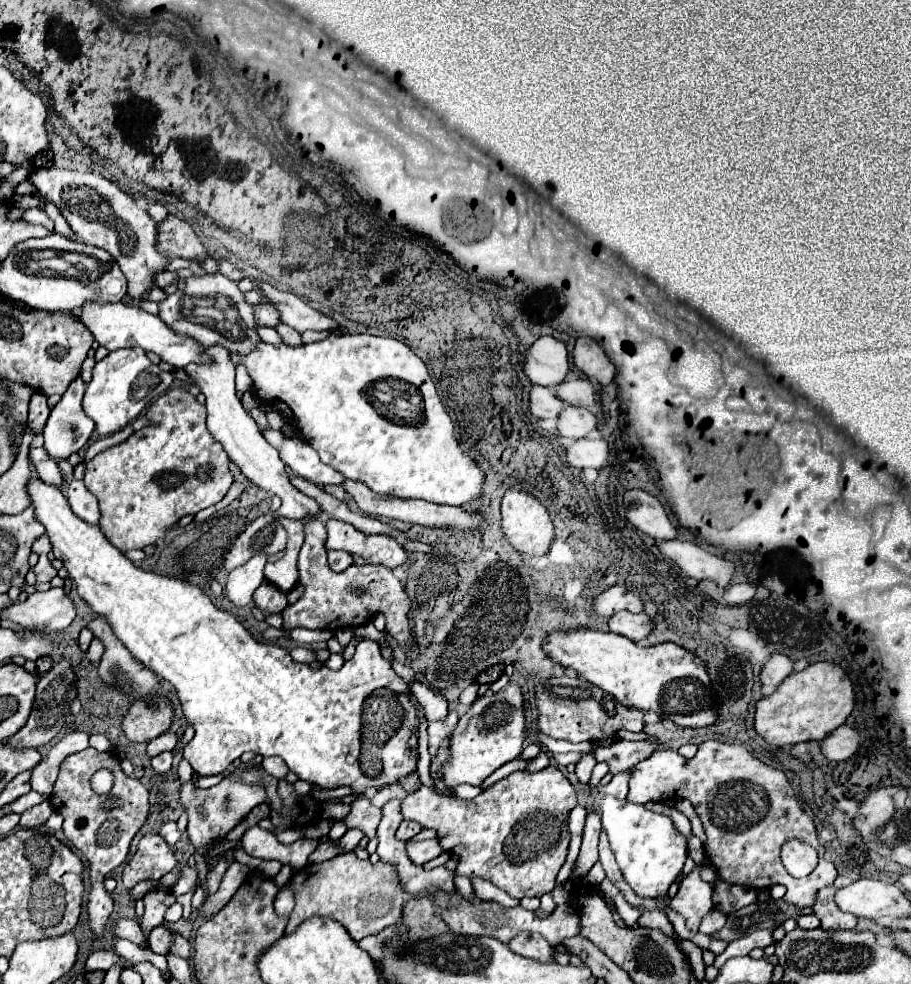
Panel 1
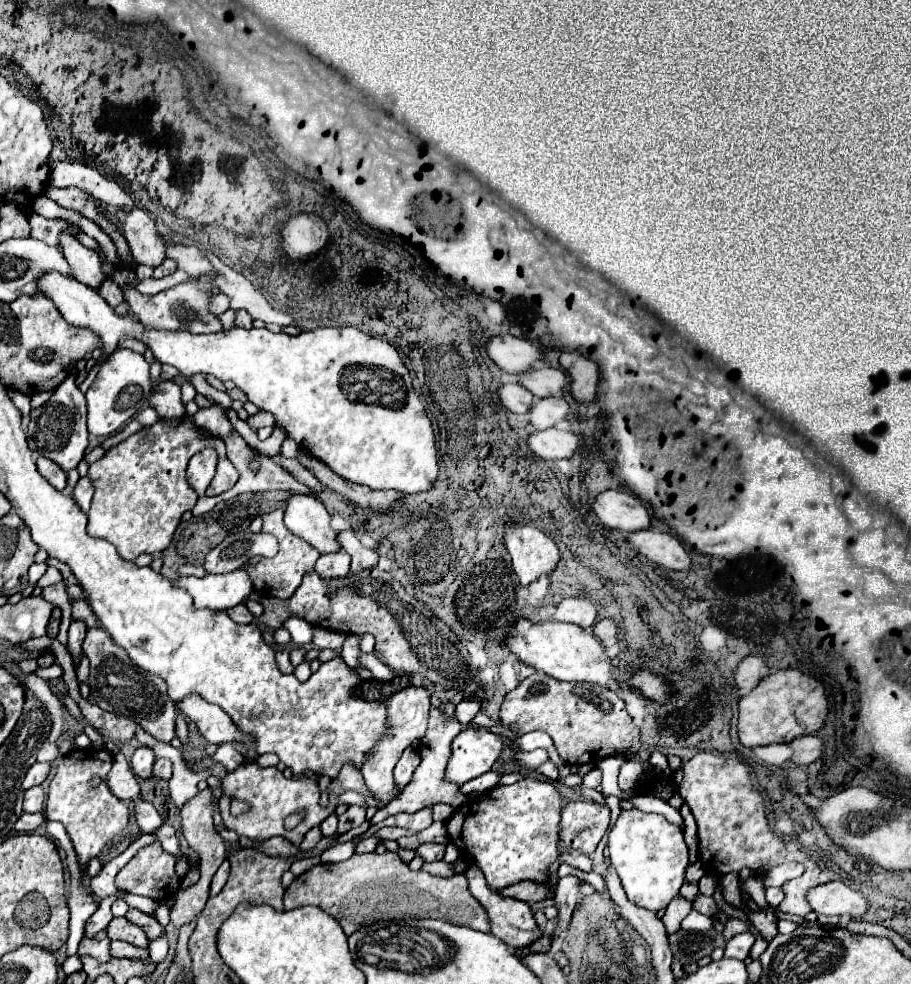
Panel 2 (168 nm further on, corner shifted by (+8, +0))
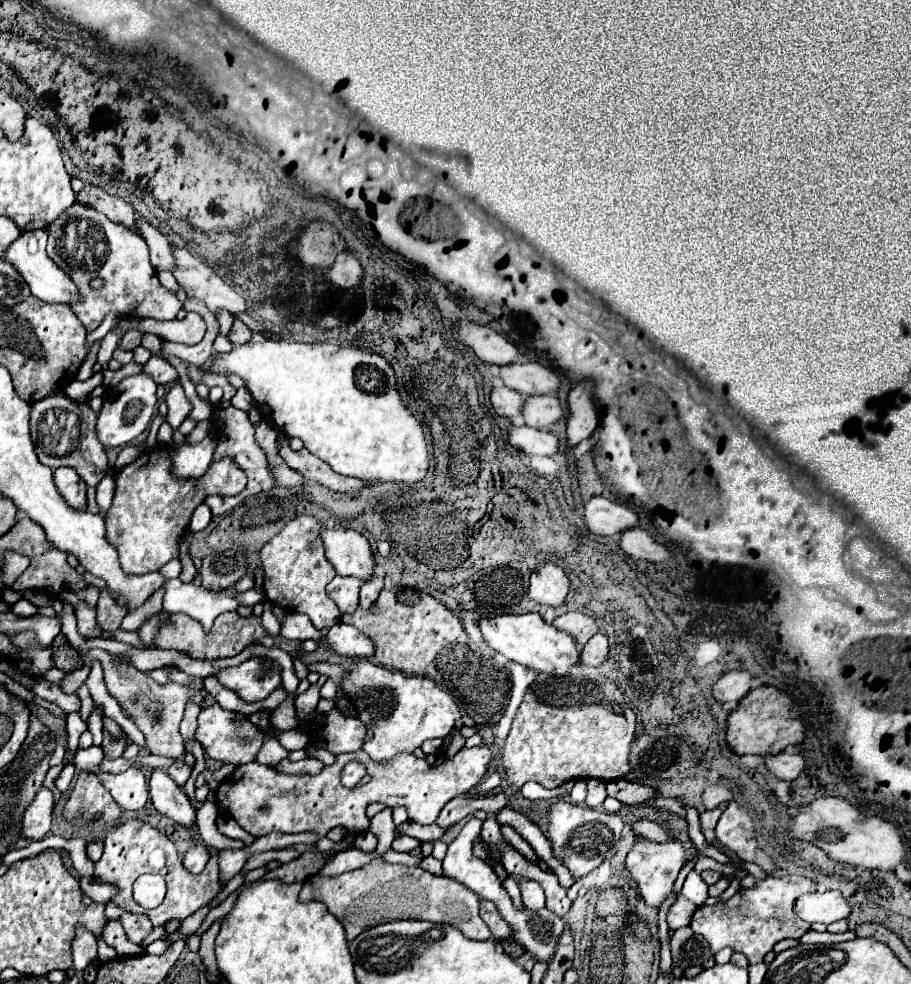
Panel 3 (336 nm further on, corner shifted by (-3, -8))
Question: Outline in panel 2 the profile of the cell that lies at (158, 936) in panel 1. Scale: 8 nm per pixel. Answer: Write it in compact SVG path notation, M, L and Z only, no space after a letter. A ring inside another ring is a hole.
M113 918L107 926L107 934L109 934L109 940L125 940L139 948L149 946L149 938L143 932L143 928L137 928L127 918Z

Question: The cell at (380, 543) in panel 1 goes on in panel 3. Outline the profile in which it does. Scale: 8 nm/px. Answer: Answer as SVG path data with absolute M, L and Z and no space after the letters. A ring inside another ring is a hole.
M374 576L372 580L368 580L368 584L364 584L362 590L360 590L360 606L372 608L374 602L378 600L382 588L384 588L384 580L380 576Z

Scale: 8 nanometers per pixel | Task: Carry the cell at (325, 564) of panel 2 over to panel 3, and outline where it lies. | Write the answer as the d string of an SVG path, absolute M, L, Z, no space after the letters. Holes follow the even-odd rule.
M336 576L330 584L328 584L328 596L336 602L336 606L340 608L342 614L350 614L358 608L358 592L360 592L360 582L356 582L354 578L342 578Z

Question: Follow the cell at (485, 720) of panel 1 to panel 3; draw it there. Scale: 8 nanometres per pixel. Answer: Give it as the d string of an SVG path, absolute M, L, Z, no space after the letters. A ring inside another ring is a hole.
M488 746L462 748L452 760L448 760L448 764L428 768L424 758L416 758L410 752L400 752L390 762L380 764L374 762L364 750L358 750L358 752L338 754L336 762L332 766L324 766L316 776L312 774L292 776L286 772L278 772L272 766L258 764L254 760L236 766L236 770L220 784L220 788L216 790L216 806L220 806L222 812L230 814L254 838L270 832L296 834L306 830L314 830L320 836L326 836L328 830L336 826L346 828L352 836L358 836L364 834L370 826L366 808L368 804L374 802L382 802L388 808L404 806L412 822L432 824L436 822L446 802L450 802L452 798L468 792L478 782L482 782L490 758L492 750ZM352 760L360 760L366 764L372 782L350 790L340 784L340 770Z

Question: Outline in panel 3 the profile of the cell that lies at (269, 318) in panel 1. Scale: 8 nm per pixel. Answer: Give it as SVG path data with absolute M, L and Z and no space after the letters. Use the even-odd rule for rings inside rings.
M234 318L232 328L228 332L228 340L232 344L246 344L246 342L250 342L250 338L252 338L252 330L244 322L240 322L238 318Z

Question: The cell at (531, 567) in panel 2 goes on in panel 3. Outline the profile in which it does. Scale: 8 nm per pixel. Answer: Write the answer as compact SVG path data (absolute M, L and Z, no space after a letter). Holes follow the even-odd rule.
M546 562L530 576L530 598L544 606L562 606L568 594L570 580L564 570L552 562Z

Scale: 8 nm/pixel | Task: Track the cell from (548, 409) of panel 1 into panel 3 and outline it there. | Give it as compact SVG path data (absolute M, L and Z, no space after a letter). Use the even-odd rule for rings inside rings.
M494 386L490 392L490 402L492 408L498 416L518 416L520 414L520 404L524 404L522 396L516 390L510 390L508 386Z

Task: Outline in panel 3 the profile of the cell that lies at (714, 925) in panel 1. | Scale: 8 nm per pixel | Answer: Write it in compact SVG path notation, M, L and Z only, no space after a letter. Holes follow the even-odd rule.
M768 876L764 880L756 880L752 888L740 888L726 902L718 902L714 906L698 906L690 928L706 938L712 954L728 946L734 952L744 954L750 964L756 964L764 960L776 942L784 938L800 940L810 930L810 926L804 924L792 910L792 902L798 896L816 890L816 884L802 876Z

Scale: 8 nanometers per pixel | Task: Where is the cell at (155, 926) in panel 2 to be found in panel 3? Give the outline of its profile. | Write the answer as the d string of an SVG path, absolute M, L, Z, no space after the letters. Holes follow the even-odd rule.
M124 912L120 918L120 924L128 936L128 940L140 944L150 932L152 932L152 924L146 916L142 914L130 914L130 912Z

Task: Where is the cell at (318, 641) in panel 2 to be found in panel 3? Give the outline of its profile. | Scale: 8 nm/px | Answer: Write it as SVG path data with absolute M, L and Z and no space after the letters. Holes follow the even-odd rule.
M298 516L296 520L286 524L284 530L276 534L262 550L262 588L272 604L306 614L316 628L330 628L340 622L340 612L334 600L330 600L326 594L326 586L336 576L336 570L326 558L320 530L322 522L312 516Z

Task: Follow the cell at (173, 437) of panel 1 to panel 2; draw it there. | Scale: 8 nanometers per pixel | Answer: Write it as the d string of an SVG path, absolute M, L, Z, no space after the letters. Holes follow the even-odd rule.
M183 414L181 418L159 418L153 426L145 426L125 442L109 448L87 472L95 488L87 512L87 532L109 540L125 560L135 560L139 554L161 554L171 544L183 512L191 510L199 500L197 492L185 480L185 470L189 458L207 446L217 450L219 462L215 478L205 494L217 496L233 488L239 476L225 456L225 442L217 436L203 436L191 414Z

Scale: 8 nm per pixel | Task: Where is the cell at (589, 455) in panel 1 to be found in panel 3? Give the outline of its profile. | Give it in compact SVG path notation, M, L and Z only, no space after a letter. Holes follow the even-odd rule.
M510 426L508 444L522 450L526 456L552 456L558 450L558 438L552 432L530 428L530 426Z

